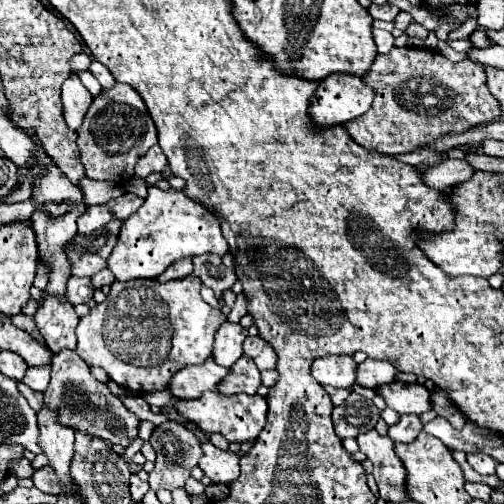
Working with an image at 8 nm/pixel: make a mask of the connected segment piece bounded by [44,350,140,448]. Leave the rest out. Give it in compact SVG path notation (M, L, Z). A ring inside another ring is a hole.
M62 350L52 358L52 380L44 390L44 404L50 410L58 410L58 422L70 426L82 434L92 434L98 438L106 438L124 448L130 446L134 438L138 438L140 418L132 414L120 398L116 398L110 388L98 382L88 364L72 350Z

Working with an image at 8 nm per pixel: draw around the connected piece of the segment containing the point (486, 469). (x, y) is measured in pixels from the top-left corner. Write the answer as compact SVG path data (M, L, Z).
M466 454L466 460L478 474L494 474L498 466L498 462L488 454Z

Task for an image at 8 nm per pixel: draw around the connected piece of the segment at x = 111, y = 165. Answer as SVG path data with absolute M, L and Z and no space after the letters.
M114 84L102 90L90 104L82 126L78 128L80 162L90 180L108 180L124 184L134 176L134 166L156 144L156 126L140 98L140 94L128 84Z

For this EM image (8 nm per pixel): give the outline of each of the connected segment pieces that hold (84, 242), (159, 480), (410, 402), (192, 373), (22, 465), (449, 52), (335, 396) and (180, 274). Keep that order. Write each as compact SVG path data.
M112 220L104 228L94 230L92 236L76 234L74 240L70 240L70 244L66 244L64 252L72 264L72 270L70 270L72 276L90 278L96 272L100 272L102 268L106 268L106 260L108 260L112 248L116 246L120 224L122 224L120 220Z
M164 422L162 426L158 426L150 438L152 448L156 450L156 466L150 472L150 488L152 490L176 490L176 488L184 488L186 480L190 478L192 468L198 464L200 456L202 456L202 448L200 448L200 440L196 438L194 432L190 432L184 424L180 422Z
M392 382L386 386L374 388L380 394L388 408L396 410L398 414L424 414L430 406L430 392L422 384L404 384Z
M208 358L204 364L186 366L174 374L170 380L168 392L174 398L198 398L206 390L218 390L218 382L228 374L228 368L222 368Z
M24 458L12 460L9 464L9 471L11 474L14 474L14 476L18 476L18 478L32 478L32 474L34 474L30 462L24 460Z
M438 41L437 48L438 52L451 60L452 62L460 62L468 57L467 53L463 53L462 55L457 55L457 52L453 51L453 49L447 44L445 41Z
M324 386L324 390L328 392L328 396L332 398L332 402L334 402L334 406L338 406L338 404L342 404L348 396L350 396L350 390L348 388L334 388L331 386Z
M180 258L178 262L174 262L174 266L168 266L166 272L158 276L158 282L168 282L168 280L174 280L174 278L184 278L190 272L192 272L192 258Z

